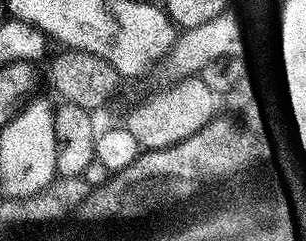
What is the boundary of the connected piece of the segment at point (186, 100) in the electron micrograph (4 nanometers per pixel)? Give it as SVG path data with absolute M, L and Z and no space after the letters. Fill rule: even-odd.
M191 75L186 79L188 81L179 81L176 85L153 94L128 115L125 128L133 135L140 150L163 149L179 144L201 131L213 119L211 104L214 103L216 94L198 76Z

